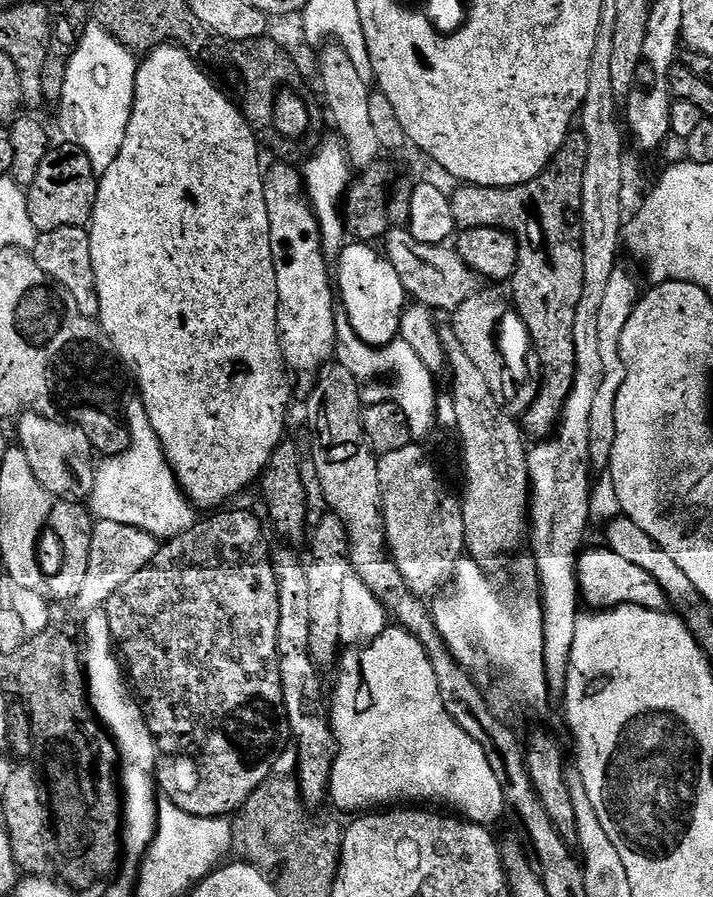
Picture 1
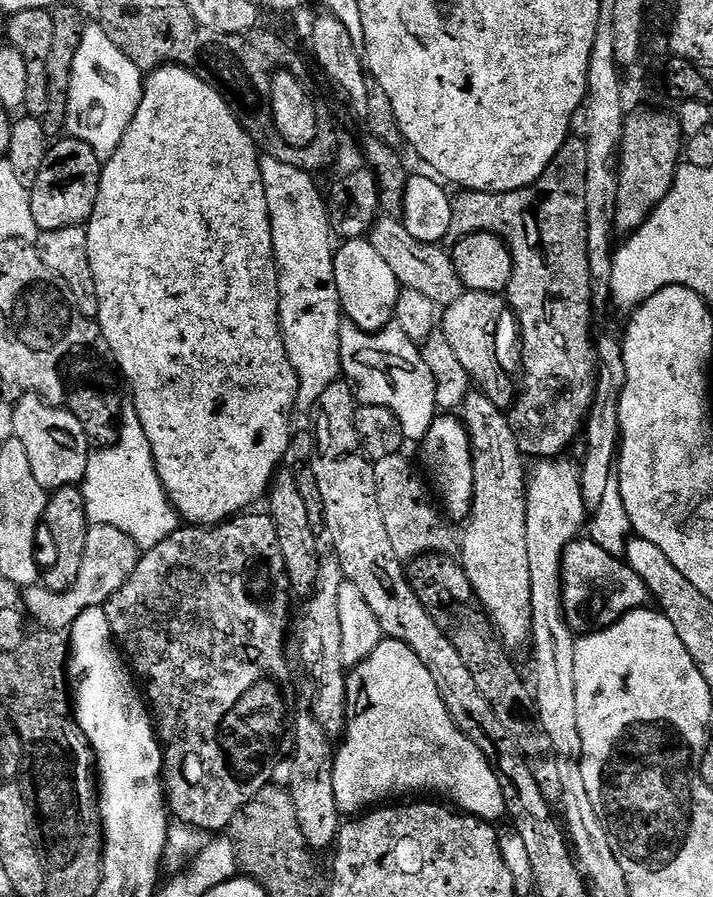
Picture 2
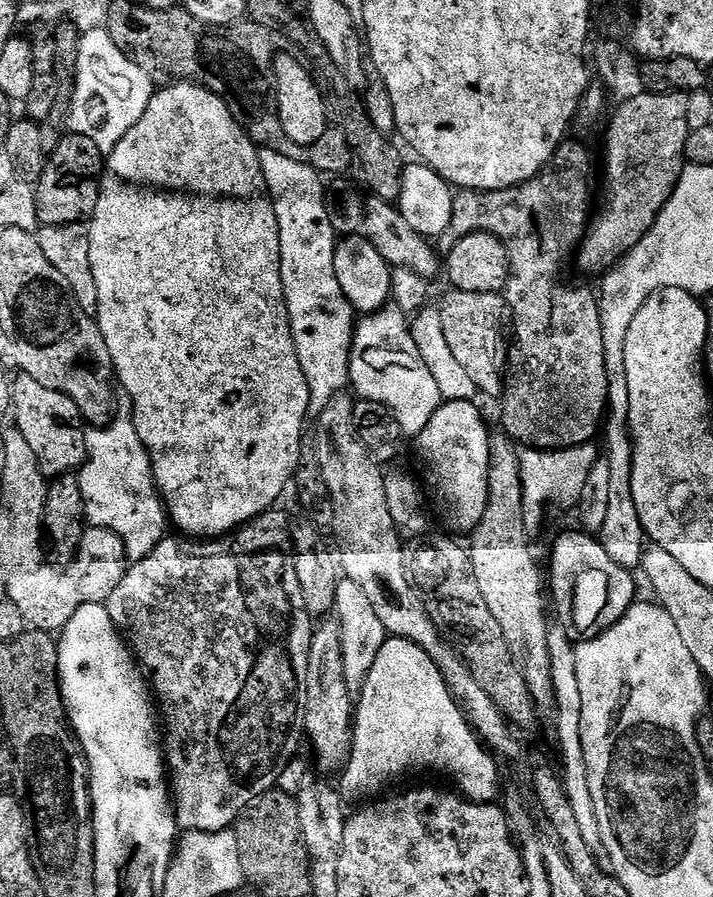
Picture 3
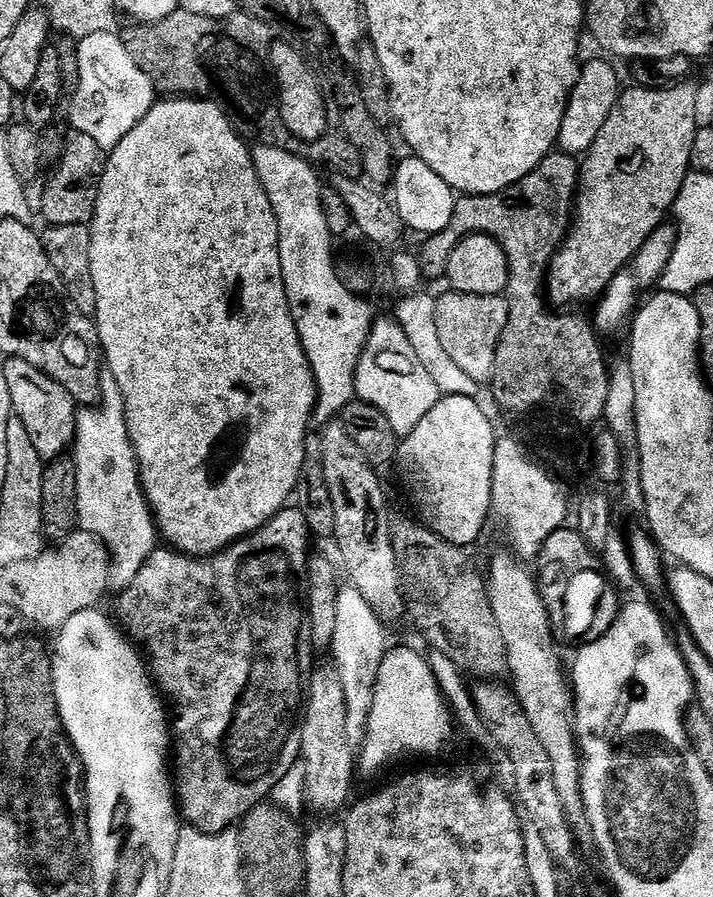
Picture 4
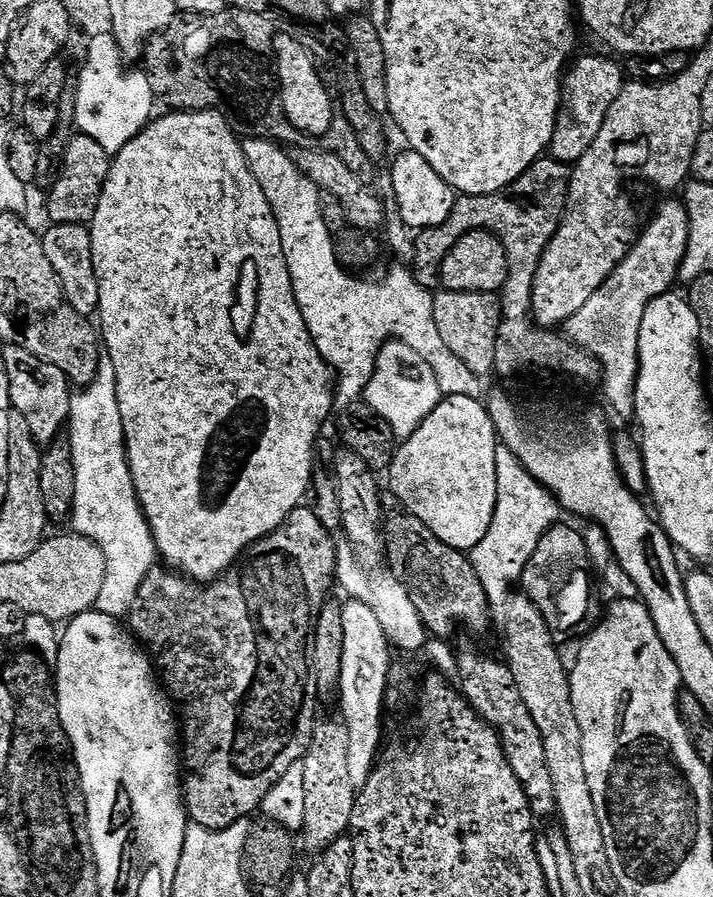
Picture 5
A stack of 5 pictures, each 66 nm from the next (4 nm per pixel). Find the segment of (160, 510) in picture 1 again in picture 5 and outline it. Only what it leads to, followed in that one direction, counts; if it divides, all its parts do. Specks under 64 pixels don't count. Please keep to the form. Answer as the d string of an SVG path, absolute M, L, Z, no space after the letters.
M104 354L100 357L94 382L81 387L73 395L66 425L66 437L72 443L77 486L70 517L71 531L90 538L106 554L106 582L98 594L95 611L127 617L134 598L152 568L157 567L158 553L152 531L134 490L124 446L122 410L118 402L118 386L114 362Z

